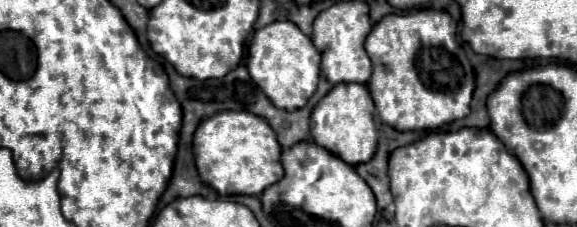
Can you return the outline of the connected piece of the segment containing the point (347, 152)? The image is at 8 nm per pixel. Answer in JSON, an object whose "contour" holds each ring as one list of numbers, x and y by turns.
{"contour":[[337,84,317,102,311,112,311,136,319,146,327,148,331,154,339,156,351,166,369,162,377,148,377,126,373,112,375,106,365,84]]}

